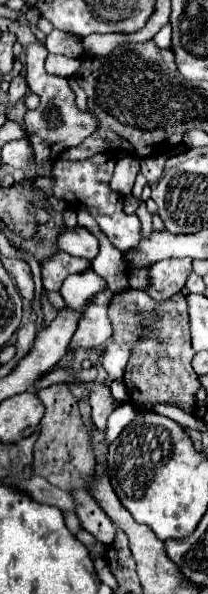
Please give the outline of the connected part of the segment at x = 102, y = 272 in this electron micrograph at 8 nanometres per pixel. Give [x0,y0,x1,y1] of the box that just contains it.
[76,209,129,294]

